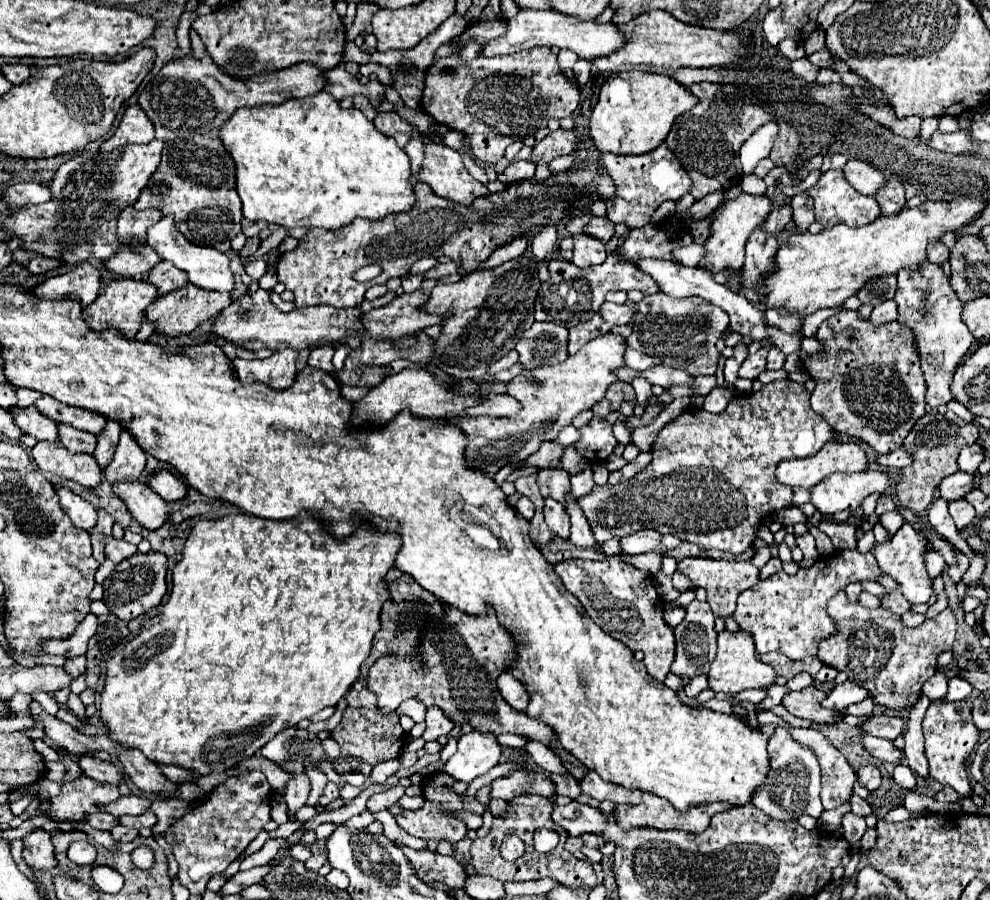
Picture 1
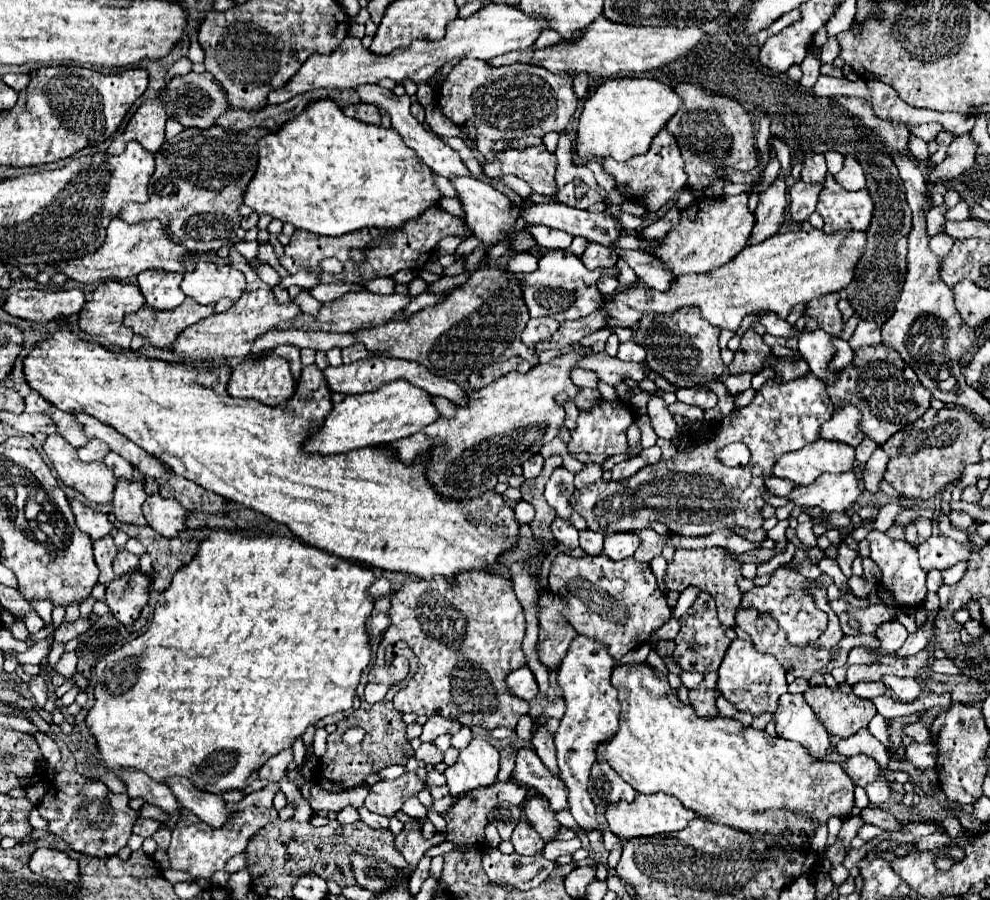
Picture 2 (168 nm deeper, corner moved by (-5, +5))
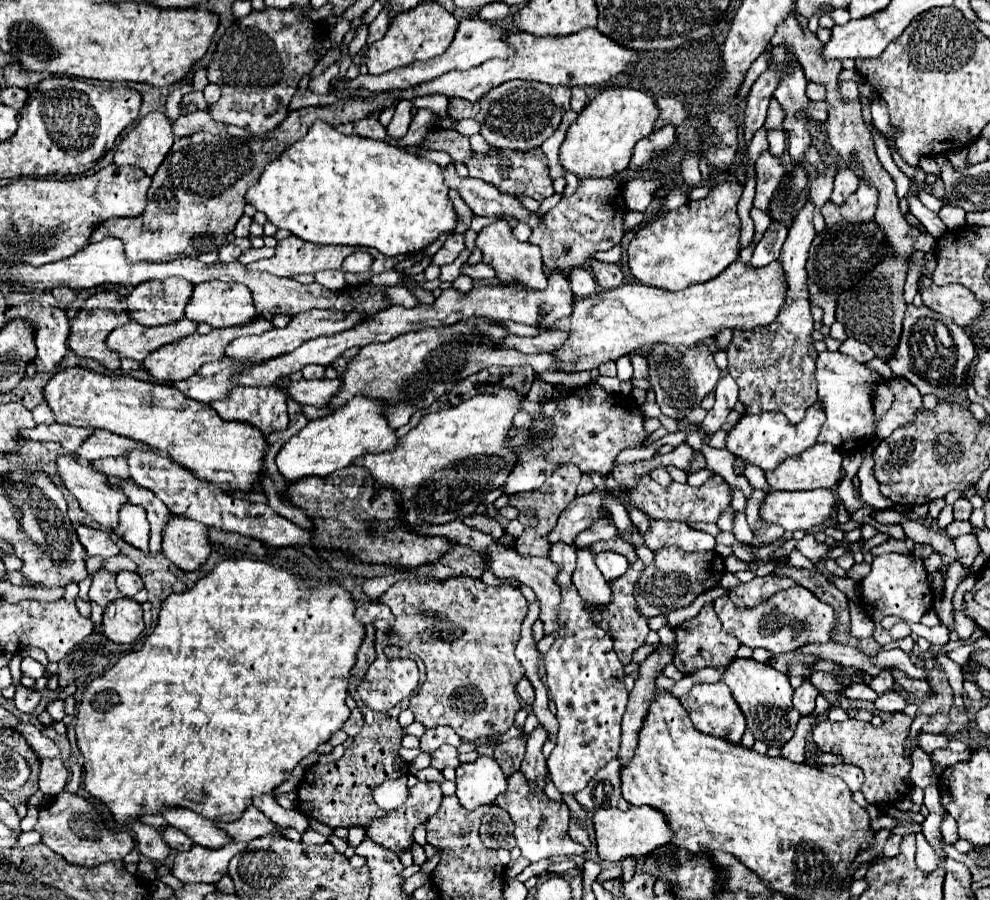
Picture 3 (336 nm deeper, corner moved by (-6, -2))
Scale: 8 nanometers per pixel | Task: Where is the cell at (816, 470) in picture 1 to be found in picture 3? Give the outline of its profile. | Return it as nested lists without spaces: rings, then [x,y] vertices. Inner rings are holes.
[[[814,444],[798,456],[784,460],[774,472],[766,472],[766,480],[774,490],[816,490],[834,488],[842,480],[842,456],[832,444]]]

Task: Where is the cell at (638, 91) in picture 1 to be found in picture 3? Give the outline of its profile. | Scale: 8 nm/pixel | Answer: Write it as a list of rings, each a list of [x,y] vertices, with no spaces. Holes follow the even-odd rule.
[[[606,88],[568,128],[560,146],[560,164],[578,178],[608,178],[628,168],[636,142],[654,132],[654,122],[658,116],[660,108],[646,92],[634,88]]]

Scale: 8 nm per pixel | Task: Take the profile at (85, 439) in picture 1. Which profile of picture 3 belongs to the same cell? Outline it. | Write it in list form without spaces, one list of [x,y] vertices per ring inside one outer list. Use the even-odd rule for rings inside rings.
[[[102,458],[90,462],[90,466],[98,472],[104,472],[108,476],[118,476],[118,478],[128,478],[128,464],[126,458]]]

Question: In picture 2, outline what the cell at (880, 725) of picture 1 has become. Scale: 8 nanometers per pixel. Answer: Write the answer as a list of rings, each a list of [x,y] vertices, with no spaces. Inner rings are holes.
[[[913,723],[909,727],[903,727],[903,731],[905,731],[905,735],[913,737],[917,743],[929,743],[931,741],[929,729],[925,725],[921,725],[921,723]]]

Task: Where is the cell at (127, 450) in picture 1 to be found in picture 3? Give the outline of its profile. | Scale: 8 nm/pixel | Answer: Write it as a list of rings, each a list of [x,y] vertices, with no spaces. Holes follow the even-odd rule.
[[[124,504],[120,508],[120,524],[118,524],[118,528],[114,532],[120,534],[132,546],[140,548],[142,552],[148,552],[150,524],[146,520],[144,508],[134,506],[134,504]]]

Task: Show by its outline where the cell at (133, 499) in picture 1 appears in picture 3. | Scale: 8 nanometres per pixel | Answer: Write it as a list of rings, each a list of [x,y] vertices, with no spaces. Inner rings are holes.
[[[170,516],[162,530],[162,554],[172,564],[186,572],[198,570],[206,562],[210,550],[208,528],[204,524],[196,524],[184,516]]]

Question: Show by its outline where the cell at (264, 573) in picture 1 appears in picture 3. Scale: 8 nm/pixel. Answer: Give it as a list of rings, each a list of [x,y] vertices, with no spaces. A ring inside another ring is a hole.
[[[224,558],[210,574],[198,578],[192,588],[170,594],[160,608],[158,626],[146,638],[144,646],[138,652],[128,652],[104,676],[94,678],[82,694],[76,738],[80,754],[84,756],[86,790],[110,808],[116,822],[140,818],[140,806],[144,806],[142,814],[158,814],[164,806],[182,806],[210,820],[236,820],[236,816],[252,804],[254,796],[272,792],[286,780],[284,772],[290,772],[304,756],[314,752],[320,742],[326,742],[350,716],[350,708],[344,700],[348,696],[356,652],[364,640],[364,624],[354,616],[354,610],[356,600],[352,600],[352,594],[342,584],[302,578],[298,574],[290,574],[284,566],[252,558]],[[112,692],[118,696],[118,702],[112,702]]]

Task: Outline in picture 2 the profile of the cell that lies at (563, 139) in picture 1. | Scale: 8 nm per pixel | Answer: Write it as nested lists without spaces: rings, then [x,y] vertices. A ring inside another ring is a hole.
[[[545,145],[519,149],[507,149],[497,155],[495,161],[485,161],[481,165],[487,177],[503,177],[503,175],[517,175],[521,177],[535,193],[539,195],[553,195],[557,193],[555,187],[555,167],[557,159],[553,153],[545,149]]]

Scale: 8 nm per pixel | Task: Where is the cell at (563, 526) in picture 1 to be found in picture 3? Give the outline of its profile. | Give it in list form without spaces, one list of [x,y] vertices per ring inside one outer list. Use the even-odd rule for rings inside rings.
[[[566,542],[552,544],[550,560],[560,566],[556,582],[562,586],[562,604],[558,610],[558,638],[544,654],[546,686],[550,698],[556,702],[556,718],[560,722],[558,742],[548,758],[548,770],[554,786],[562,794],[574,796],[600,768],[604,768],[612,758],[618,758],[620,722],[628,704],[628,690],[624,688],[624,664],[614,652],[612,638],[594,624],[572,586],[576,546]]]

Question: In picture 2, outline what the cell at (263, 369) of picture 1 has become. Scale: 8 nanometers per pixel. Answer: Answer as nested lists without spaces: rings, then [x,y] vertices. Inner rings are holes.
[[[269,355],[257,361],[243,361],[231,373],[227,393],[241,399],[259,399],[259,403],[275,407],[291,399],[295,383],[289,363],[283,357]]]

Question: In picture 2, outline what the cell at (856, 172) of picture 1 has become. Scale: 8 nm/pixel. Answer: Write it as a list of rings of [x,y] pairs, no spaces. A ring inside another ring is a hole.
[[[847,155],[843,161],[843,169],[835,175],[835,181],[839,185],[843,185],[843,189],[847,191],[857,191],[865,187],[865,175],[863,169],[859,167],[859,163],[855,161],[855,157]]]

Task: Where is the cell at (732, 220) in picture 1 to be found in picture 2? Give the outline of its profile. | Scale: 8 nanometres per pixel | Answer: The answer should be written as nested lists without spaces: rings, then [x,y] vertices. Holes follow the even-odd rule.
[[[735,195],[735,197],[699,197],[703,201],[697,203],[697,199],[681,211],[679,225],[673,227],[665,237],[653,239],[657,241],[657,247],[653,255],[667,265],[667,269],[681,277],[685,273],[709,273],[711,269],[717,269],[719,265],[725,265],[731,261],[749,241],[751,229],[755,225],[755,217],[747,209],[747,195]]]

